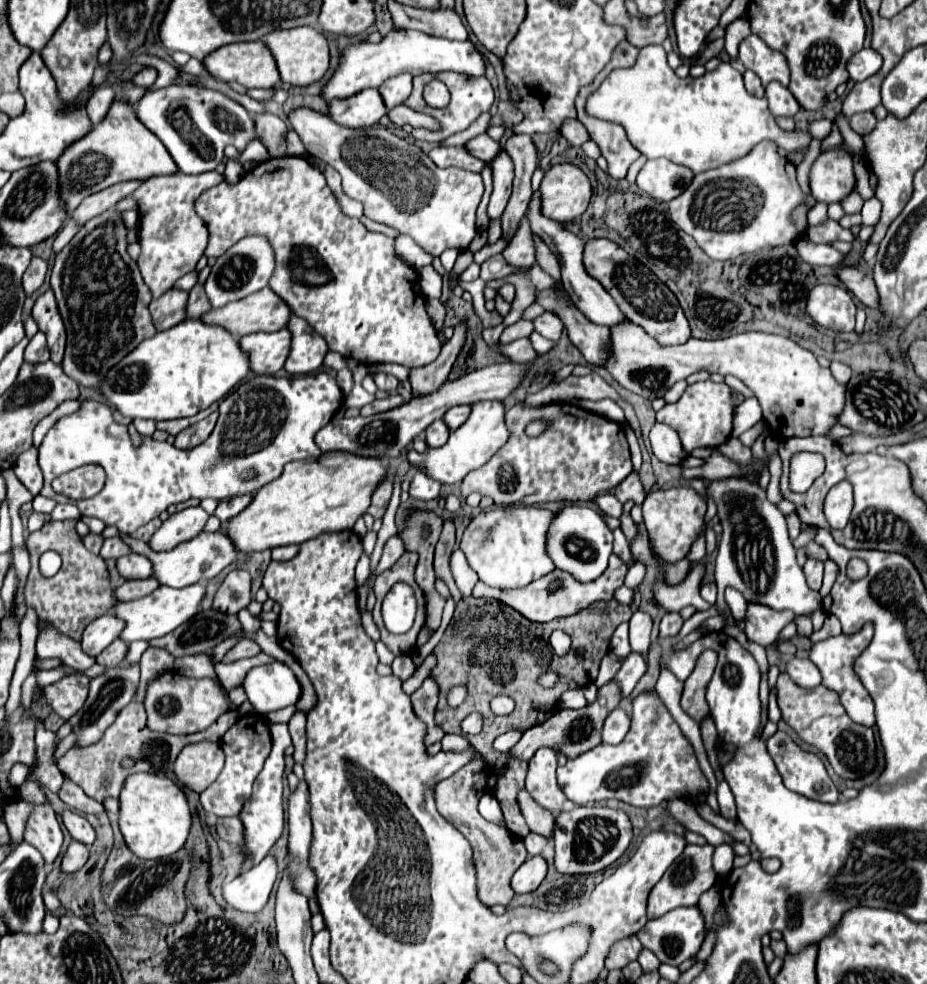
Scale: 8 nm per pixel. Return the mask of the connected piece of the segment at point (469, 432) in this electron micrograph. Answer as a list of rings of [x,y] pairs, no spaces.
[[[481,400],[471,406],[469,418],[451,432],[449,442],[441,448],[431,448],[427,454],[419,454],[413,448],[407,452],[407,460],[411,464],[417,464],[419,468],[425,468],[427,474],[441,484],[455,484],[461,482],[471,470],[483,466],[489,462],[491,454],[495,454],[505,442],[509,440],[509,430],[505,426],[505,406],[501,400]]]

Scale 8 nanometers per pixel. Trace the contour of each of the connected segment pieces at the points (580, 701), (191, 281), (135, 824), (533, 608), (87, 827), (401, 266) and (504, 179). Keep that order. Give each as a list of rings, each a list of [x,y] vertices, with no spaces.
[[[569,690],[567,694],[563,694],[559,708],[581,708],[585,704],[587,704],[587,700],[583,696],[583,690]]]
[[[193,270],[189,274],[185,274],[183,278],[179,278],[179,282],[175,282],[175,288],[181,288],[181,290],[191,290],[195,284],[197,284],[197,278],[199,278],[199,272]]]
[[[157,774],[127,776],[121,790],[119,828],[129,850],[143,860],[165,858],[169,854],[175,854],[177,850],[183,848],[191,828],[191,812],[183,790],[167,776]]]
[[[613,554],[611,560],[609,560],[609,566],[607,570],[593,582],[587,582],[587,584],[581,584],[581,582],[575,582],[571,578],[571,574],[563,574],[559,570],[553,570],[551,574],[547,574],[547,578],[539,578],[535,582],[531,582],[529,586],[523,586],[523,588],[515,588],[515,590],[499,590],[499,588],[491,588],[483,582],[477,582],[475,588],[473,588],[473,596],[475,598],[495,598],[511,608],[515,608],[519,614],[523,614],[527,620],[531,622],[551,622],[553,618],[561,618],[561,616],[571,616],[583,608],[587,608],[591,602],[597,602],[597,600],[609,600],[613,598],[613,592],[615,588],[623,586],[623,580],[625,580],[625,574],[627,574],[627,566]]]
[[[65,810],[65,812],[63,812],[63,824],[65,824],[65,828],[69,830],[69,834],[71,834],[73,840],[83,842],[85,846],[91,846],[91,844],[93,844],[93,840],[95,840],[95,830],[93,830],[93,826],[91,826],[83,816],[79,816],[77,812]]]
[[[283,156],[257,164],[239,184],[221,182],[195,198],[195,212],[209,228],[207,258],[219,258],[243,236],[263,234],[275,246],[277,270],[271,276],[271,290],[279,294],[291,312],[305,318],[321,334],[329,350],[363,364],[395,362],[409,368],[431,364],[441,350],[433,322],[427,316],[419,292],[419,276],[393,252],[393,238],[365,230],[365,226],[341,212],[325,176],[305,158]]]
[[[505,148],[499,150],[495,160],[491,162],[491,168],[493,168],[493,194],[491,194],[487,214],[489,214],[491,220],[495,220],[495,218],[499,218],[503,214],[503,210],[505,210],[507,202],[509,202],[513,176],[515,176],[513,160],[505,152]]]

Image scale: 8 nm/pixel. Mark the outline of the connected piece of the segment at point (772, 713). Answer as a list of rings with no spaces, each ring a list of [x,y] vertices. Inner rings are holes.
[[[776,687],[773,688],[773,690],[770,690],[770,692],[769,692],[768,718],[775,723],[778,723],[778,721],[781,718],[781,712],[780,712],[778,704],[777,704],[777,689],[776,689]]]

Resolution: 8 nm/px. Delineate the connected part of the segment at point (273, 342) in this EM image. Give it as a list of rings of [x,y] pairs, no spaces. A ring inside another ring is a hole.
[[[285,328],[279,332],[257,332],[239,338],[239,346],[249,356],[253,374],[277,374],[285,364],[289,344],[291,334]]]

